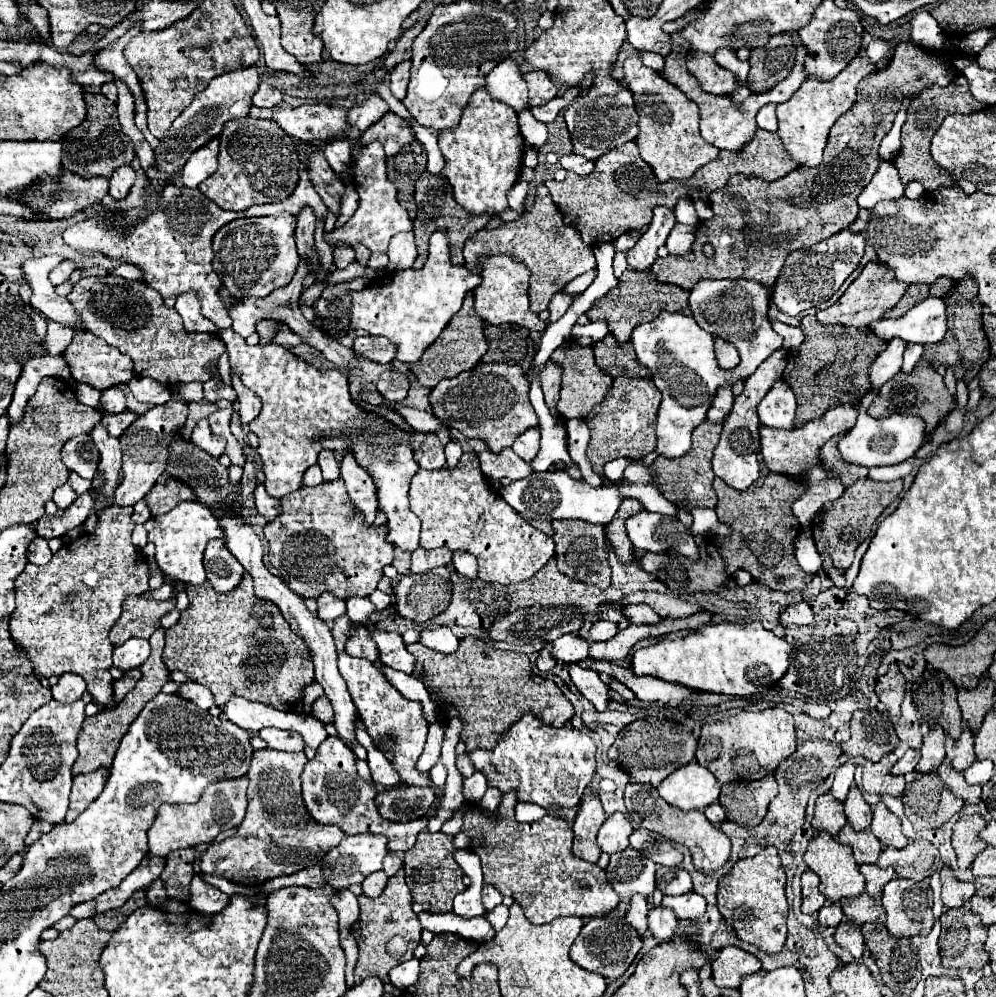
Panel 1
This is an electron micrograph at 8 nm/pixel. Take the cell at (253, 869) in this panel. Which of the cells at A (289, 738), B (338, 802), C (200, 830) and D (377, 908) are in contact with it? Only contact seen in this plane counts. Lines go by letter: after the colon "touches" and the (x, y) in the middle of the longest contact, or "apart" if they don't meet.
A: touches (284, 751)
B: touches (307, 810)
C: touches (247, 800)
D: apart

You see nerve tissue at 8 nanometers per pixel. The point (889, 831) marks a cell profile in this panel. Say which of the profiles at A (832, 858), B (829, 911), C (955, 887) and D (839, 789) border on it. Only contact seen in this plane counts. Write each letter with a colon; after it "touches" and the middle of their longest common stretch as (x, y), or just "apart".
A: apart
B: apart
C: apart
D: apart

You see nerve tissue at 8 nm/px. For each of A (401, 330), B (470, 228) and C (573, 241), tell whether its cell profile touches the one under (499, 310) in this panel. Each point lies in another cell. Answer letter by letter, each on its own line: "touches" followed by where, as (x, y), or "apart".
A: touches (480, 283)
B: apart
C: touches (523, 265)

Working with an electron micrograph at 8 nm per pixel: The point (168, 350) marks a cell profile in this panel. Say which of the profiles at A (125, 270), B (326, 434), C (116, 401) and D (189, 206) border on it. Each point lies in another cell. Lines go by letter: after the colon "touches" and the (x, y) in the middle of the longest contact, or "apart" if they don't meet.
A: touches (123, 277)
B: touches (222, 342)
C: apart
D: touches (152, 288)

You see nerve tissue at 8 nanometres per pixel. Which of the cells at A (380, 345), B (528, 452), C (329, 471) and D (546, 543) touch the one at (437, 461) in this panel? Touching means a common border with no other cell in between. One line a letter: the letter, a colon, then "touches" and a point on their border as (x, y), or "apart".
A: apart
B: apart
C: apart
D: touches (431, 469)

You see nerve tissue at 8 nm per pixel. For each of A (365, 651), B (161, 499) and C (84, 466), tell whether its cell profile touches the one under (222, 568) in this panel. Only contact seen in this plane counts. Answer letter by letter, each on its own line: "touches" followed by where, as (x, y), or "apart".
A: apart
B: apart
C: apart

